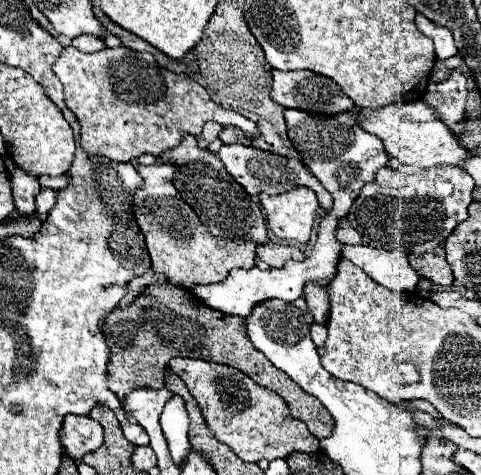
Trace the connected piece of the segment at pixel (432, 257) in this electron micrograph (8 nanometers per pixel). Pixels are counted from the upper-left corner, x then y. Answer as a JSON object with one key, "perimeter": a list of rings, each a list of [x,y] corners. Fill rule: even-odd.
{"perimeter":[[[434,248],[432,252],[426,254],[410,254],[408,258],[410,258],[410,266],[418,272],[420,278],[428,278],[430,282],[440,286],[452,286],[454,276],[446,262],[444,248]]]}

